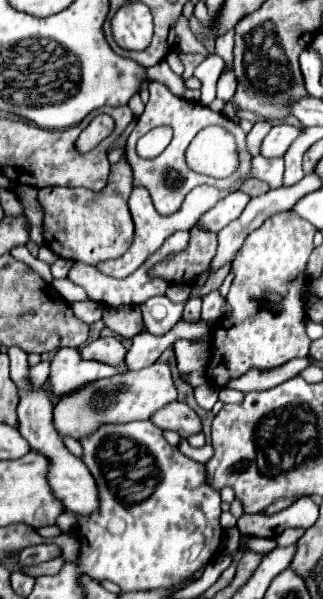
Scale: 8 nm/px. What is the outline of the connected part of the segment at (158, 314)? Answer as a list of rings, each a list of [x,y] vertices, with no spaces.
[[[166,295],[152,297],[144,305],[140,305],[148,333],[152,333],[152,335],[168,333],[170,327],[182,319],[184,305],[186,305],[186,301],[184,303],[172,303]]]

